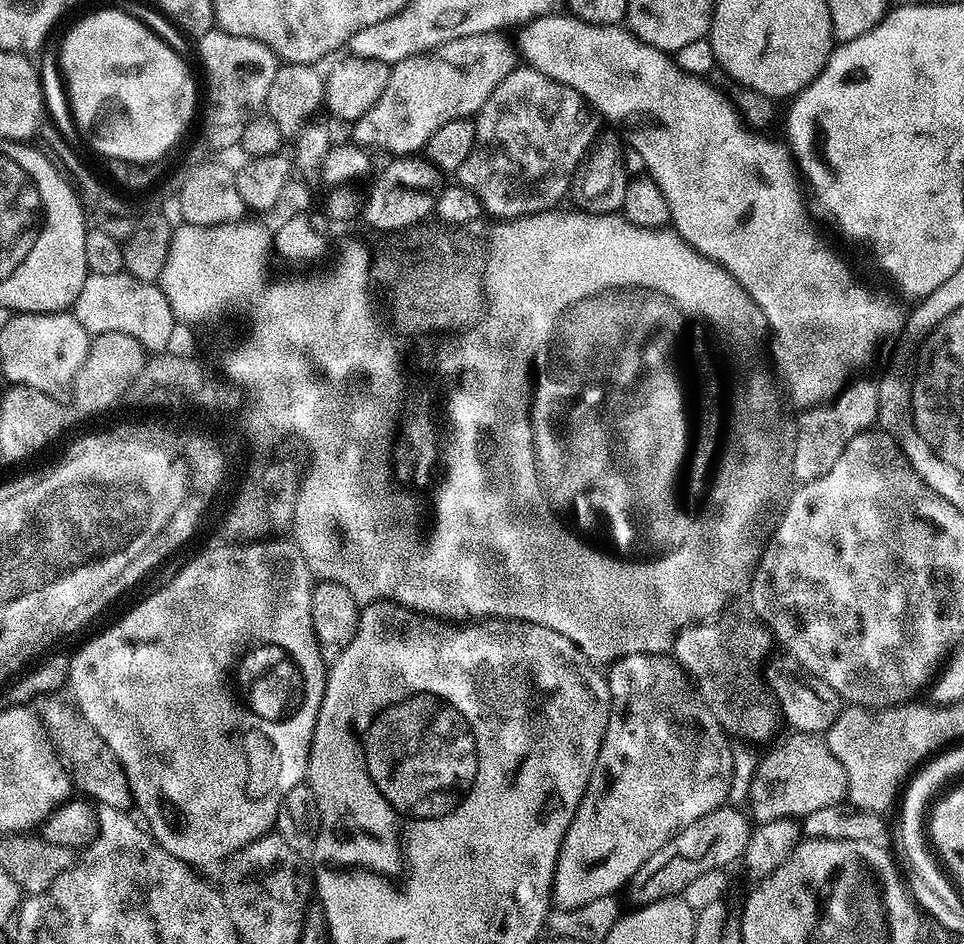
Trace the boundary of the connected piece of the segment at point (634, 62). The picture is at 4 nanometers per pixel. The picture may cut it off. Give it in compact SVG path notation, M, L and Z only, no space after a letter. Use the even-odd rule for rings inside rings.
M553 14L531 20L529 24L523 25L522 32L524 34L522 42L520 41L520 48L523 53L526 52L527 63L541 71L542 74L546 74L566 86L573 87L578 94L585 97L607 123L609 120L612 124L621 124L624 127L623 135L626 137L627 147L638 150L638 154L642 154L642 162L647 175L656 183L658 190L662 190L662 194L666 194L666 206L670 206L671 227L691 248L698 250L698 254L710 258L716 264L721 264L739 282L744 293L750 298L754 298L754 302L758 302L770 329L772 339L770 356L774 361L775 371L782 384L782 379L784 379L784 384L788 387L788 396L797 404L797 409L818 408L835 400L845 388L849 387L850 381L853 379L851 376L855 372L862 371L871 362L880 340L886 339L887 336L895 337L901 331L902 316L900 320L900 308L894 301L887 300L880 292L871 292L864 284L859 284L852 277L847 262L820 237L820 232L816 229L811 214L808 213L808 204L804 201L803 190L800 189L802 176L798 171L792 149L788 147L787 143L780 141L779 144L778 141L771 140L768 134L761 134L759 131L749 128L744 123L744 119L740 117L736 107L732 105L732 101L716 87L715 83L709 82L705 77L695 76L682 70L669 53L642 42L633 32L628 31L627 27L591 24L585 20L579 20L577 16L571 14Z

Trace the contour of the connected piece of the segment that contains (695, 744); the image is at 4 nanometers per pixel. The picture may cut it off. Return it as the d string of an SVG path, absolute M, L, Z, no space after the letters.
M634 654L616 661L607 669L608 689L612 695L612 709L606 726L606 734L602 738L602 750L598 750L598 762L594 762L594 770L590 774L590 782L582 794L582 802L570 822L570 830L566 830L566 838L560 847L556 873L552 878L552 898L557 909L570 909L586 906L603 896L611 896L619 893L627 885L634 874L638 874L638 866L646 862L653 854L658 854L666 842L670 842L690 822L698 822L706 814L713 812L715 808L725 807L728 796L728 787L732 784L732 752L728 749L730 737L727 732L720 730L720 723L714 718L714 714L704 705L688 675L680 663L671 655L661 654L651 656L650 654Z

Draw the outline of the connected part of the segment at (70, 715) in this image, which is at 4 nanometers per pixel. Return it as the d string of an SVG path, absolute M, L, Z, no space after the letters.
M58 698L38 699L35 701L34 708L43 720L45 728L48 729L48 735L52 737L57 755L63 760L68 775L72 778L75 791L97 805L114 806L114 810L128 812L134 804L130 782L114 750L106 746L102 734L98 734L98 730L94 730L90 722L86 722L79 708L73 706L67 699L66 701L56 699Z

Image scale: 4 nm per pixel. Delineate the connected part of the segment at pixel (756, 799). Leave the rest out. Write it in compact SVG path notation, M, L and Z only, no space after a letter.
M792 732L777 748L771 748L767 749L769 752L761 758L760 765L753 770L752 781L748 784L748 804L752 807L750 816L753 821L803 818L814 810L822 810L826 806L845 803L848 795L846 770L842 770L842 762L838 762L838 758L834 758L824 736Z

